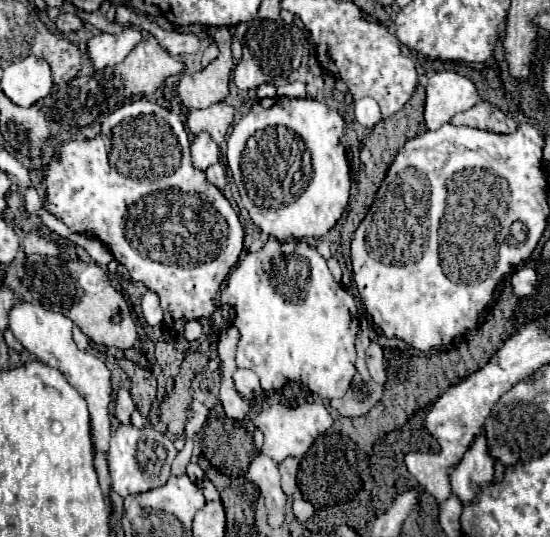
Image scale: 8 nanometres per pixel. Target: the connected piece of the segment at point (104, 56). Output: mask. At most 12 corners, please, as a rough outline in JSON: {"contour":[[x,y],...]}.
{"contour":[[140,30],[88,40],[94,70],[120,64],[140,42]]}

